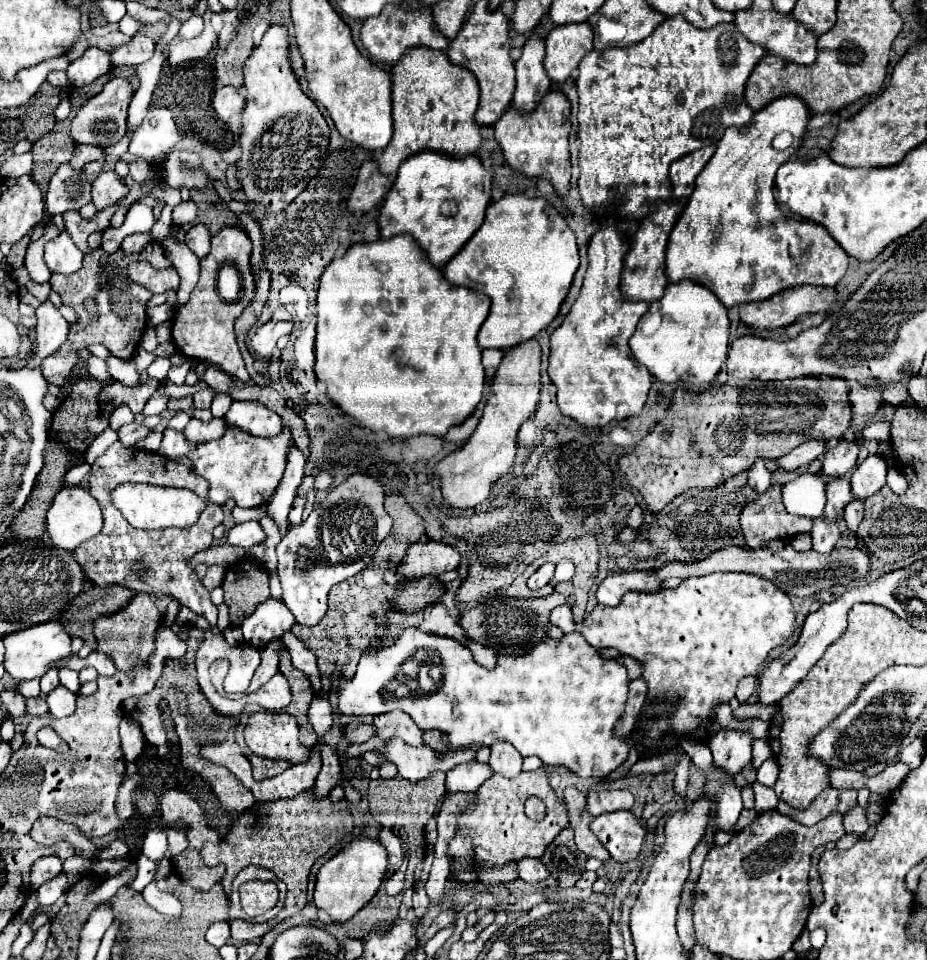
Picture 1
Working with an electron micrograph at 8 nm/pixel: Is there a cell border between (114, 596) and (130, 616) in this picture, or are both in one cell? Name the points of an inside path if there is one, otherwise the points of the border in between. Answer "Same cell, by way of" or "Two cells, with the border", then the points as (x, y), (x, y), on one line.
Two cells, with the border (98, 650), (98, 643), (94, 634), (94, 622), (99, 617), (114, 615), (115, 613), (122, 611), (132, 601), (132, 598), (134, 596)

